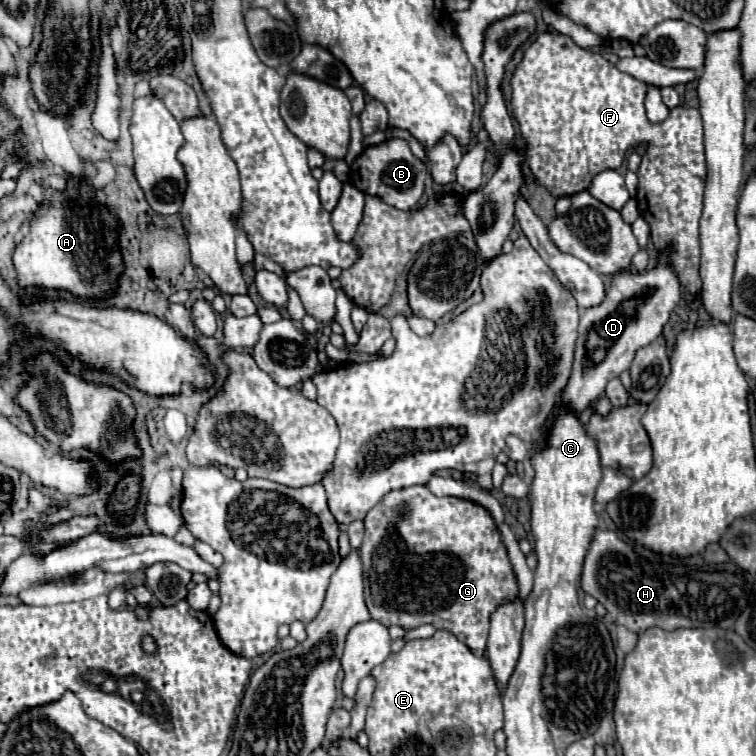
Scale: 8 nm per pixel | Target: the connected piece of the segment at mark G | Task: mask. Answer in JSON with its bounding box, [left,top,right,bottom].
[360,485,518,657]

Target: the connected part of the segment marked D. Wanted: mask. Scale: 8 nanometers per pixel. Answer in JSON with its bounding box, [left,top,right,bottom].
[560,255,680,415]

